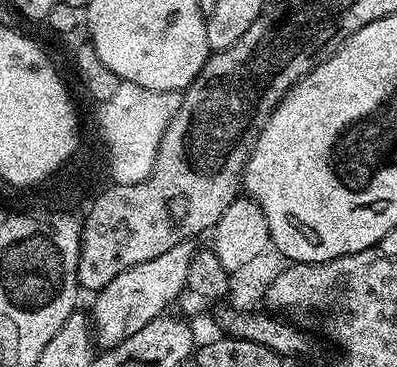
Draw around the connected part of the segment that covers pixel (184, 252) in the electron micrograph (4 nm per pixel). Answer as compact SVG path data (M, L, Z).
M189 242L171 246L167 254L159 254L159 258L151 258L151 262L139 262L139 266L131 266L131 270L123 270L123 274L115 274L107 286L100 288L92 297L91 311L96 347L104 350L119 346L123 338L131 338L131 334L143 330L143 326L162 315L168 309L165 307L180 292L186 291L187 266L191 266L194 251L194 245Z

